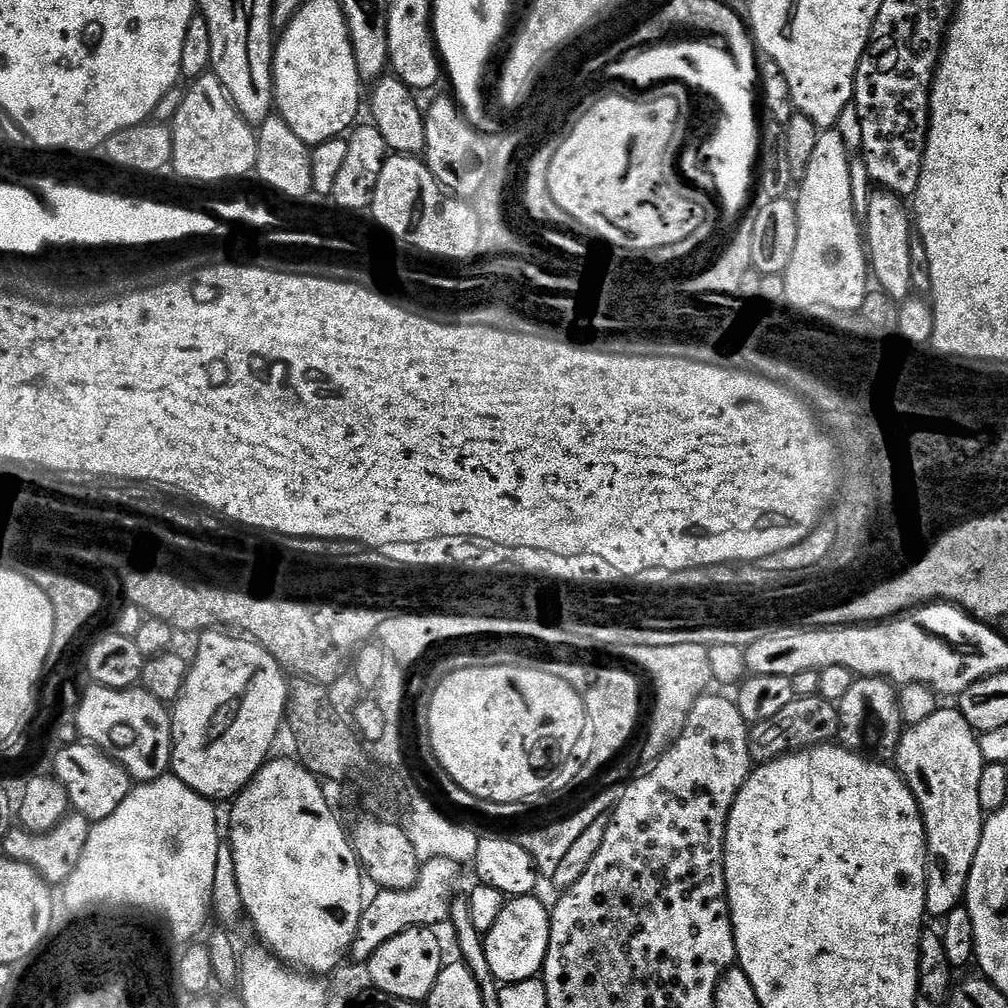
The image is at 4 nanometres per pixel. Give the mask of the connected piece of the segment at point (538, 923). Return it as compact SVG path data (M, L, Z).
M536 894L511 897L505 903L502 914L498 914L498 922L494 922L492 929L485 935L484 949L486 950L486 959L490 961L490 970L494 974L494 978L501 985L522 982L523 980L534 980L543 973L544 959L550 946L552 914L549 905L547 903L544 905L538 897L539 895Z

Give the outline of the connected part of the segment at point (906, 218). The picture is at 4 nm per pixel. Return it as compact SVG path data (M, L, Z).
M883 190L873 191L866 214L862 217L862 235L866 243L866 255L870 276L878 283L879 291L885 292L891 300L903 302L913 295L910 282L910 242L914 239L914 224L910 219L910 212L904 209L905 201L899 196L893 196L891 192Z

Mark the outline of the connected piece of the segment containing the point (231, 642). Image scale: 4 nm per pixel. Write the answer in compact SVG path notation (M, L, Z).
M208 630L199 637L196 657L191 657L188 677L180 697L171 705L172 713L172 767L171 775L177 776L190 790L202 794L213 802L231 802L253 780L258 770L273 755L276 735L286 720L288 711L289 677L280 663L256 640L240 634L227 636L224 630Z

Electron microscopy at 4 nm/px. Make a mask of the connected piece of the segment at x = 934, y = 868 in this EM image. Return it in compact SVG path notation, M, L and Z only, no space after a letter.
M940 706L926 722L911 725L901 736L894 764L920 803L924 820L926 847L932 859L924 907L929 917L943 918L961 907L978 842L982 842L986 813L978 802L978 782L985 765L980 736L959 710Z

